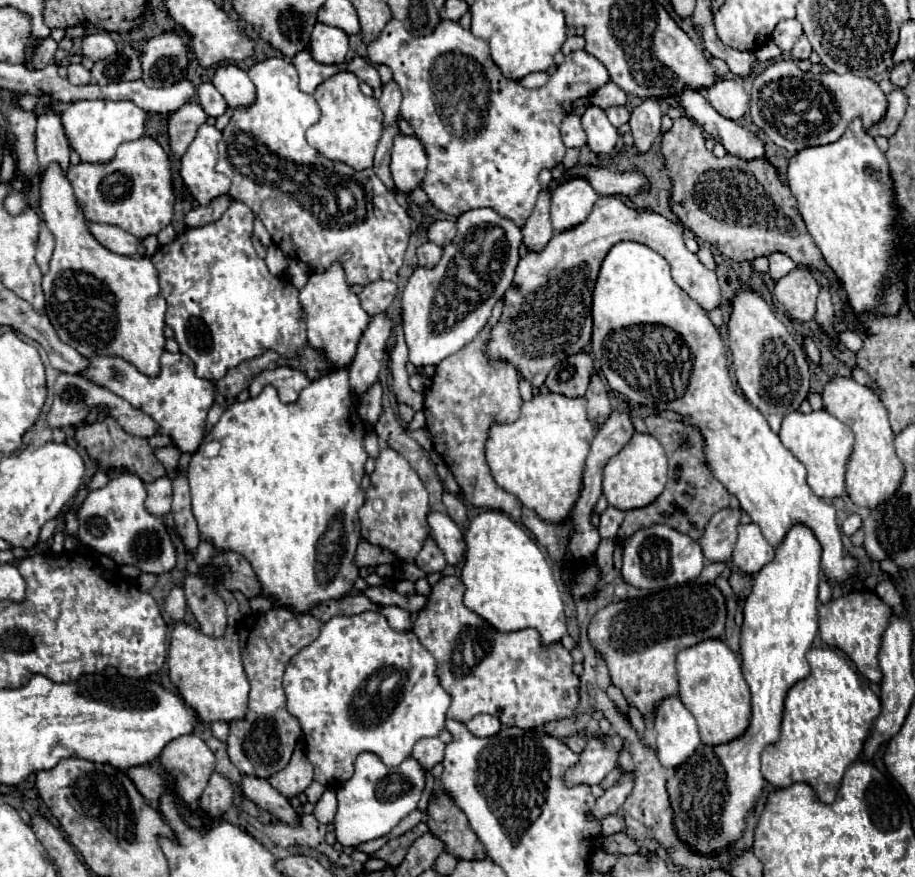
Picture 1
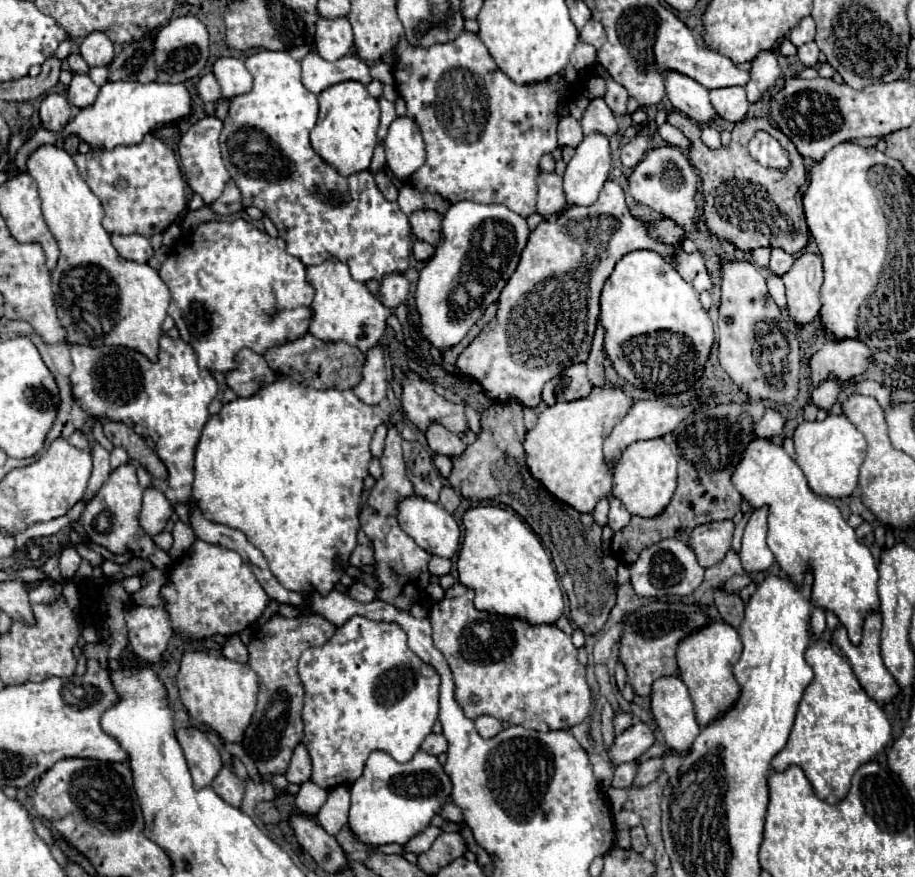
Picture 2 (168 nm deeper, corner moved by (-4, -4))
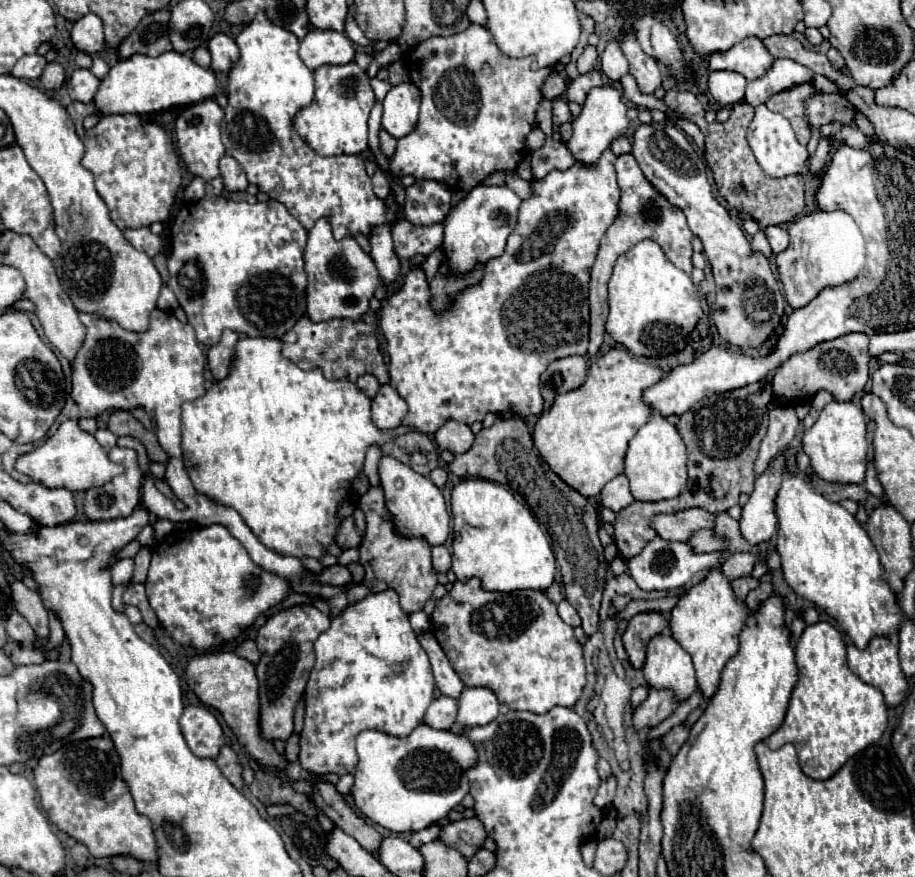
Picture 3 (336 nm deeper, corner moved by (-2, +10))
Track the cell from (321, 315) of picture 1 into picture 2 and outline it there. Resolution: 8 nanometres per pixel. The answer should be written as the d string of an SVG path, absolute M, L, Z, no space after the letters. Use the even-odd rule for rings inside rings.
M330 257L320 265L308 267L308 281L312 283L316 295L312 301L312 323L310 333L322 341L344 341L348 345L358 347L360 351L372 349L384 329L390 309L386 309L366 287L366 283L358 283L352 279L346 263Z

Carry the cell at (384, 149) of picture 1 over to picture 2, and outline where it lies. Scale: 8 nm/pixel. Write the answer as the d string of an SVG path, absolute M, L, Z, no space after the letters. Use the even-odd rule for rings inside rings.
M378 171L378 173L376 173L376 185L378 185L378 189L382 191L382 195L384 195L388 201L396 201L398 189L396 189L394 183L386 177L384 171Z

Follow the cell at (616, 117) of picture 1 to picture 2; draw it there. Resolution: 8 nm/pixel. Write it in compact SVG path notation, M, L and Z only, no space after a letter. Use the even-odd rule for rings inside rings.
M610 75L606 77L606 95L604 95L606 105L614 111L614 113L626 113L626 101L628 101L628 91L614 79L610 79Z

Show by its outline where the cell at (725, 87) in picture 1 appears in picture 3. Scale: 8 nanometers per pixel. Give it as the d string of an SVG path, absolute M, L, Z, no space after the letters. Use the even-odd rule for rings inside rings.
M712 71L708 91L720 105L734 105L744 101L746 79L734 71Z

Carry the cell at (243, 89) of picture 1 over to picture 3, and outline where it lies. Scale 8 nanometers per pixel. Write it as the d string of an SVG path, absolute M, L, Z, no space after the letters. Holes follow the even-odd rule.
M214 35L208 43L208 51L212 55L212 69L216 73L228 73L232 69L232 65L240 59L240 51L234 39L230 39L228 35Z

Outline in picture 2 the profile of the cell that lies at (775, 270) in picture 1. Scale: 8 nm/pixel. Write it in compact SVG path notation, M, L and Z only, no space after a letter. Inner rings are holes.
M774 247L770 251L770 271L774 271L776 275L784 275L792 267L792 263L794 263L794 257L790 253L786 253L778 247Z

